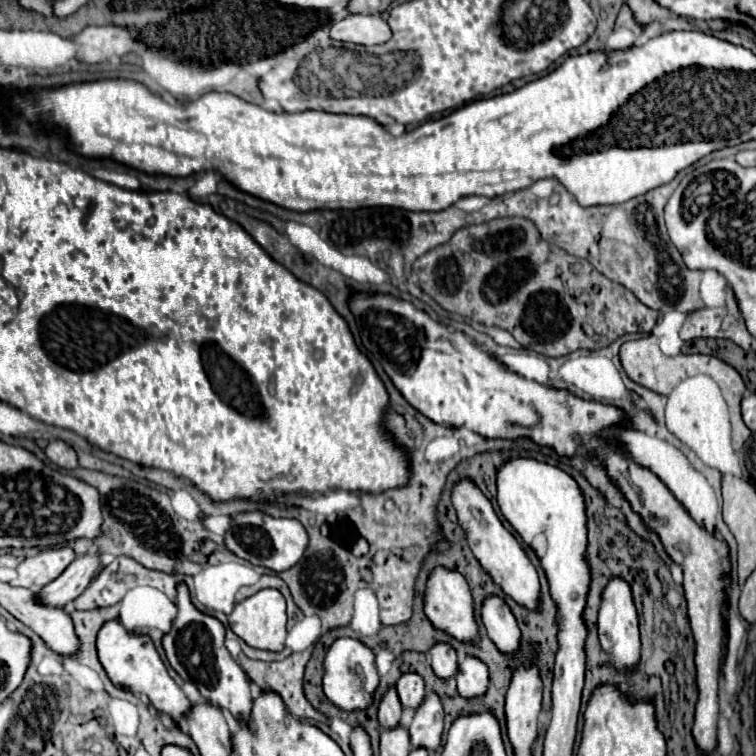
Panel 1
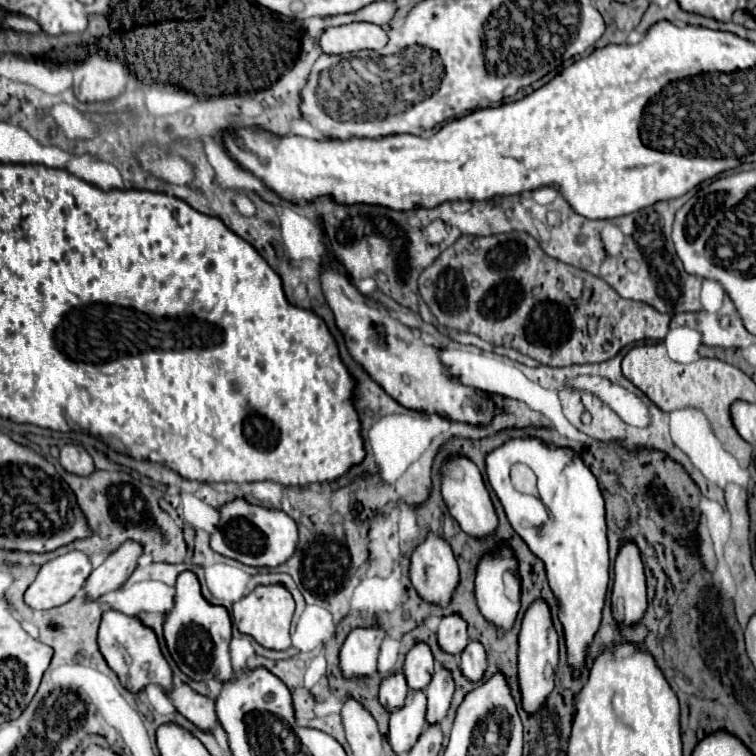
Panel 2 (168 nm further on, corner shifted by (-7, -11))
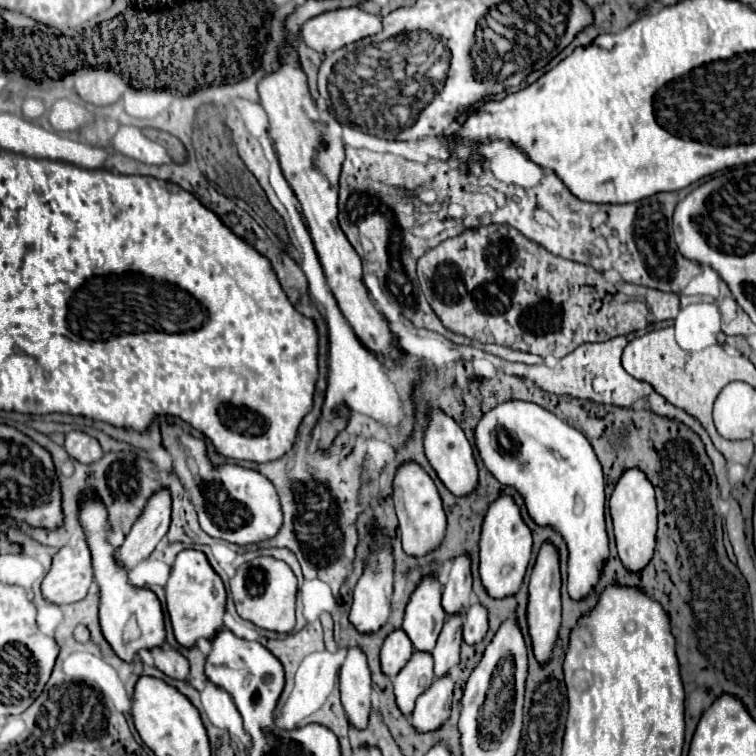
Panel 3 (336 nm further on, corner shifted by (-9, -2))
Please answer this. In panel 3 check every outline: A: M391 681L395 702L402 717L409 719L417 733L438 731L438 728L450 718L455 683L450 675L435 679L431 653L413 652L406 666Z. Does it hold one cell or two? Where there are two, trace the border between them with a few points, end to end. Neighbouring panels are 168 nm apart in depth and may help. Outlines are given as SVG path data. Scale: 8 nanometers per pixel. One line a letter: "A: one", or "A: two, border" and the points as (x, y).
A: two, border (435, 679), (417, 698), (409, 718)

